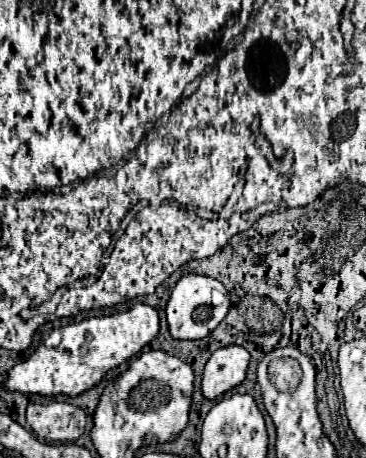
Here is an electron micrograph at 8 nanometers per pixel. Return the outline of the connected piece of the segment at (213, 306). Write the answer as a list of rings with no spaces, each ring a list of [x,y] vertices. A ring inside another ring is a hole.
[[[183,275],[175,289],[171,291],[171,297],[167,301],[167,325],[173,339],[189,341],[189,339],[203,339],[207,337],[227,315],[229,311],[229,293],[227,289],[213,277],[205,275]]]

